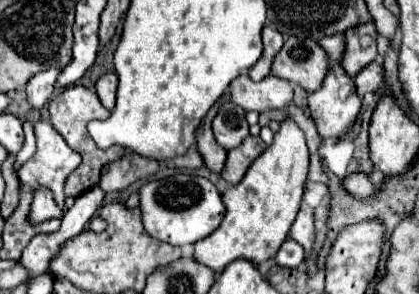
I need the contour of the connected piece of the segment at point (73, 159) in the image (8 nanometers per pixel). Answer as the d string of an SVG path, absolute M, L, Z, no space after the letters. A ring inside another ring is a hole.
M39 121L35 123L35 139L37 139L37 151L35 155L19 169L19 181L21 185L37 191L37 189L49 189L53 193L55 203L63 209L65 207L65 193L63 193L63 185L65 179L75 171L75 167L81 163L81 155L77 151L73 151L69 145L65 145L65 139L51 129L49 123Z

